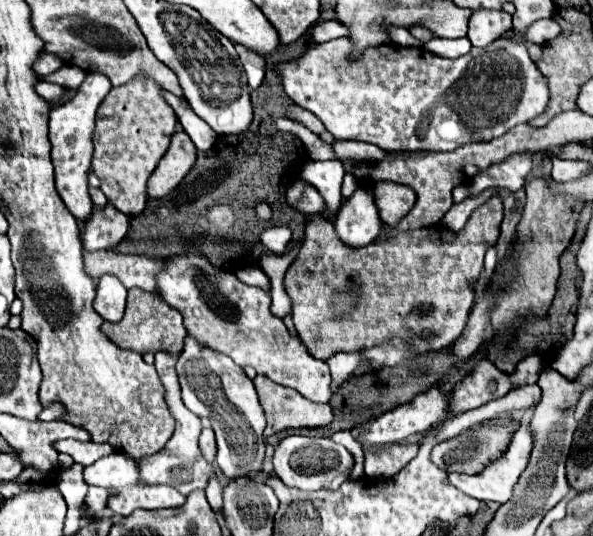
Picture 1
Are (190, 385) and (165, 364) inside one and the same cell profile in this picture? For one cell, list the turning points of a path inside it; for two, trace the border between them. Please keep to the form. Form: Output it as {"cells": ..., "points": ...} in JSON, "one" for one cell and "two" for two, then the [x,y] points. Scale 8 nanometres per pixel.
{"cells":"two","points":[[177,358],[176,371],[183,402],[190,411],[193,411],[204,421]]}

